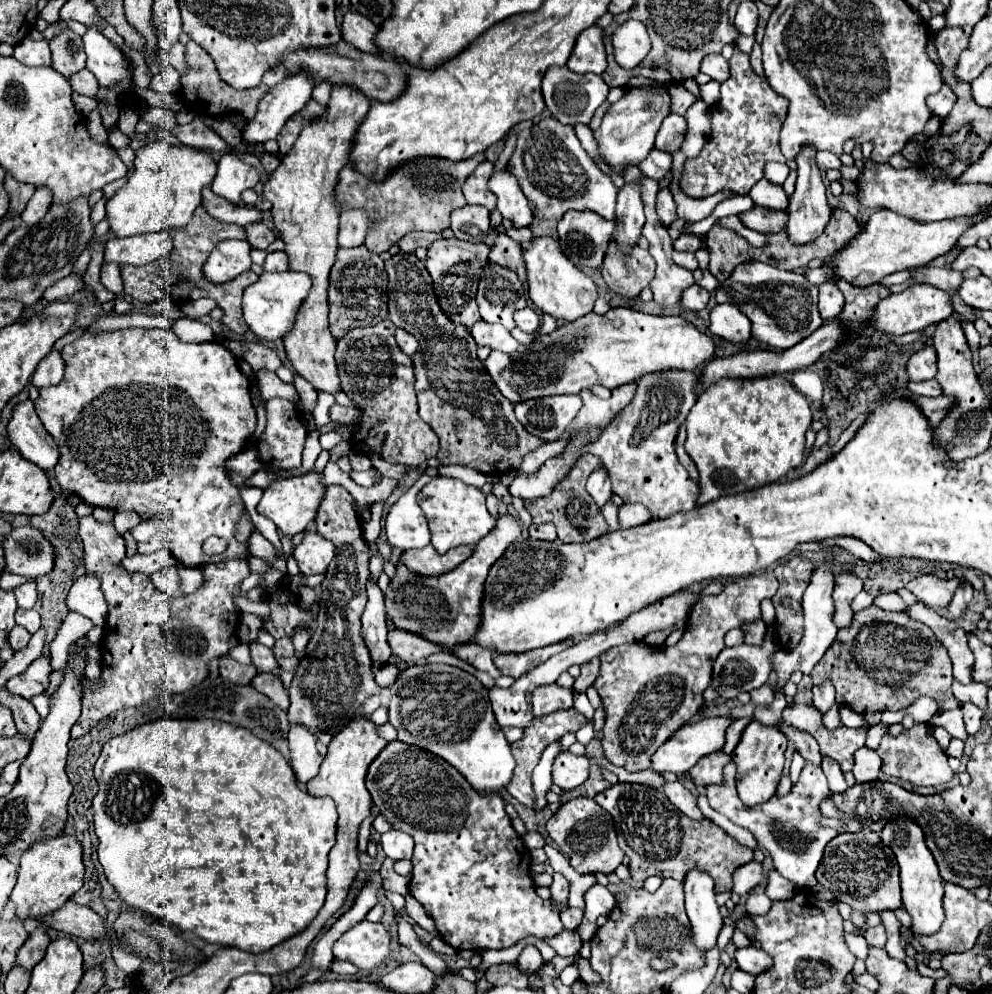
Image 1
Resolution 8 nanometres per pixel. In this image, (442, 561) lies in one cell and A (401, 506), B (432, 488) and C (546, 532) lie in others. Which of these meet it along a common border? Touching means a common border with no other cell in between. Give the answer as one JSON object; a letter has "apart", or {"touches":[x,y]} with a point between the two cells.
{"A":{"touches":[416,548]},"B":{"touches":[450,549]},"C":"apart"}

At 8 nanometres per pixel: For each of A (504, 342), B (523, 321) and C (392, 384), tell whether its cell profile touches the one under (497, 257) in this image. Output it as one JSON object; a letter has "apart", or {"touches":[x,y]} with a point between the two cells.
{"A":"apart","B":"apart","C":"apart"}

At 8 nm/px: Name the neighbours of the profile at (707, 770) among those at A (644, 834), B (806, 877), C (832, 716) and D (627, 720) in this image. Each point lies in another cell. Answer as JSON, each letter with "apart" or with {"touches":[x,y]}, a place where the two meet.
{"A":"apart","B":{"touches":[722,775]},"C":"apart","D":"apart"}

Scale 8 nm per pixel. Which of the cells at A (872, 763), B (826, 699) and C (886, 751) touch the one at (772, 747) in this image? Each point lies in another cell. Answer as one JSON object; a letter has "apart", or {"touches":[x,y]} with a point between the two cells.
{"A":"apart","B":"apart","C":"apart"}

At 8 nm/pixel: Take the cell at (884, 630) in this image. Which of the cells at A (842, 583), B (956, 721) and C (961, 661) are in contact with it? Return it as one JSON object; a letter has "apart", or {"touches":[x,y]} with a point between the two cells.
{"A":{"touches":[850,622]},"B":{"touches":[949,708]},"C":{"touches":[937,639]}}

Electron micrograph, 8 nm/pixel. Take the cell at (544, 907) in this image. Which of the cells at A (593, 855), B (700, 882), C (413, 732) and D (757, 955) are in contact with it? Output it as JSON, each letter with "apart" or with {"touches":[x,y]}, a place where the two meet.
{"A":"apart","B":"apart","C":{"touches":[450,764]},"D":"apart"}

